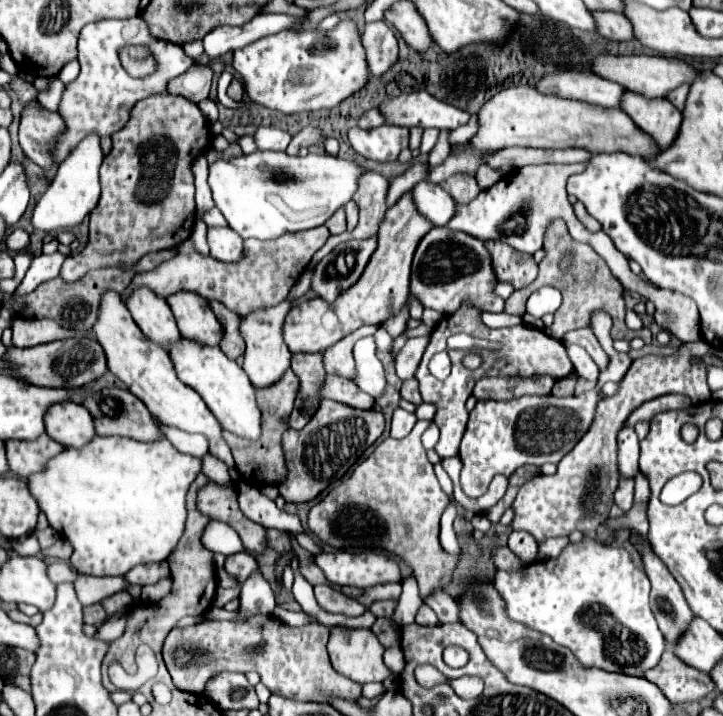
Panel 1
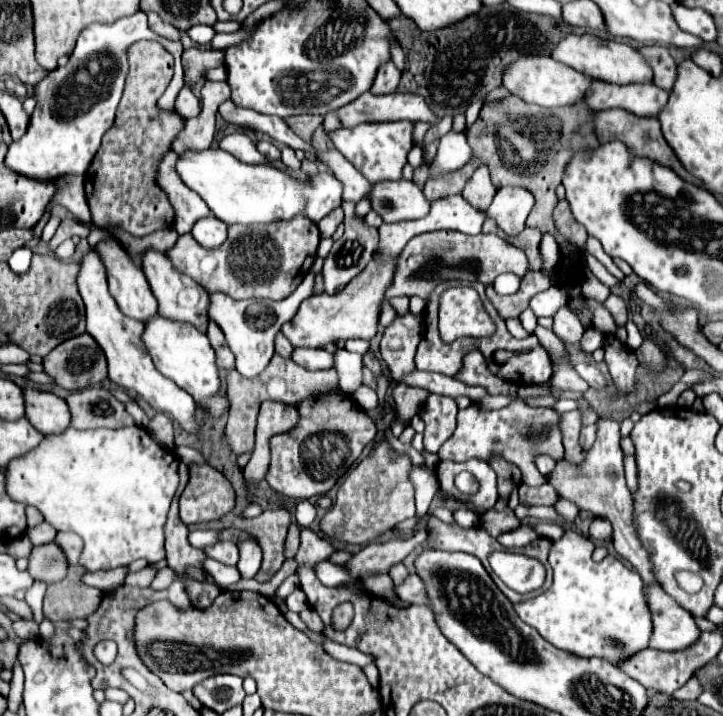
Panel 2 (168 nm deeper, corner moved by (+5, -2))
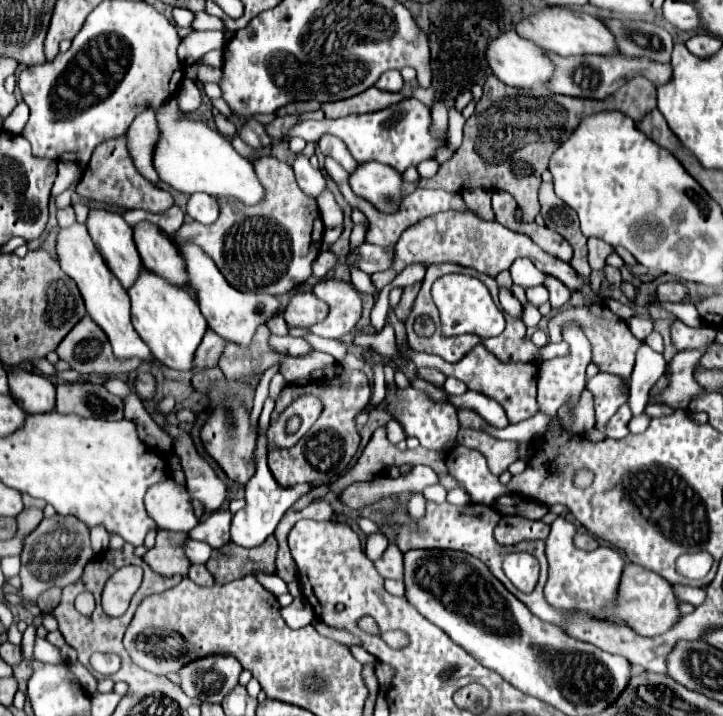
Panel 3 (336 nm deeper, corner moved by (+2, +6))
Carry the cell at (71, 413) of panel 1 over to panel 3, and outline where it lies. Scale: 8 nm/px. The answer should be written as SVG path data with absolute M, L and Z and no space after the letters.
M14 368L8 372L8 384L10 384L10 394L24 408L26 414L44 414L54 410L54 384L40 376L32 374L22 368Z

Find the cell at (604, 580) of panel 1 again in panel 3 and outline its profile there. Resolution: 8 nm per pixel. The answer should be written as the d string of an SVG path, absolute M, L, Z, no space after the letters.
M558 516L550 526L550 534L544 540L546 558L548 558L548 582L544 588L544 596L548 604L558 610L570 610L570 612L582 610L598 618L608 618L604 606L616 602L624 560L610 546L598 546L594 552L578 550L572 544L574 534L576 534L574 524L562 516Z

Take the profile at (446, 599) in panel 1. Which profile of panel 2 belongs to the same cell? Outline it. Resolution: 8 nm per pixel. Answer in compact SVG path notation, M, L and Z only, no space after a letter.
M413 554L405 560L407 568L409 568L409 578L403 582L403 586L399 586L399 588L395 588L395 590L397 590L397 594L401 596L401 600L405 600L405 602L409 602L409 604L421 604L421 606L431 608L429 596L425 596L425 582L417 576L411 558L413 558Z

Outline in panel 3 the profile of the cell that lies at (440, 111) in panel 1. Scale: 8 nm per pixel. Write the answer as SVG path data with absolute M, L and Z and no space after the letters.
M368 88L362 94L356 94L348 100L340 102L328 102L322 104L322 112L326 118L340 118L348 114L366 114L366 112L376 112L380 108L386 108L390 104L396 104L402 100L402 94L398 92L382 92L378 88Z

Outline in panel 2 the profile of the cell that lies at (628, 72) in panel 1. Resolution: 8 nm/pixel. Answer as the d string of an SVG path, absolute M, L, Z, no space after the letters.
M569 34L555 46L553 58L557 62L563 62L563 64L575 68L577 72L583 72L585 76L589 76L593 80L601 80L601 82L609 82L609 84L637 84L637 82L641 84L641 82L653 80L653 68L649 68L649 62L641 56L639 50L635 50L629 44L601 40L591 34L583 34L583 36Z

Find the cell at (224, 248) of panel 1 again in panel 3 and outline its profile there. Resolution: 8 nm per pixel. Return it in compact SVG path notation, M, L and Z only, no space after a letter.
M196 192L190 196L188 204L186 204L186 212L192 220L200 222L200 224L214 224L218 212L218 202L214 196L208 196L204 192Z

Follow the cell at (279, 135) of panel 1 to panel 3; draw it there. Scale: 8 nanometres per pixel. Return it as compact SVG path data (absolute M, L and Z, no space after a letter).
M296 156L296 162L294 162L294 172L296 172L296 180L298 180L298 186L302 188L302 192L310 198L318 198L324 190L326 190L326 180L322 176L320 170L312 168L310 160L306 156Z

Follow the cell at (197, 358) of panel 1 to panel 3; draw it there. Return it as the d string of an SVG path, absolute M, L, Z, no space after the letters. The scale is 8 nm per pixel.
M144 266L140 270L140 280L126 290L132 302L132 326L148 344L152 356L174 370L192 370L194 352L200 346L208 324L198 308L198 302L188 290L168 284L162 276L148 272Z

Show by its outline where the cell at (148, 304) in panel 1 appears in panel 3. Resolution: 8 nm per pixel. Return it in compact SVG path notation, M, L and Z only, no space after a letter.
M90 208L86 226L108 268L124 288L130 288L142 266L140 254L132 240L132 228L120 214L102 208Z

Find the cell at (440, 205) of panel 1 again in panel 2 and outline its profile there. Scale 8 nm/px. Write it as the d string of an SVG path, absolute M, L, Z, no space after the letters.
M385 180L373 184L369 192L373 210L383 218L383 222L417 220L429 214L429 200L423 190L409 180Z

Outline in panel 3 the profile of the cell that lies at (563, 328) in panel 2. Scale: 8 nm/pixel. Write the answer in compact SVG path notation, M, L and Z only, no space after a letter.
M546 276L544 286L548 286L548 290L550 290L550 304L554 308L560 308L570 300L570 290L560 280L556 280L554 276Z

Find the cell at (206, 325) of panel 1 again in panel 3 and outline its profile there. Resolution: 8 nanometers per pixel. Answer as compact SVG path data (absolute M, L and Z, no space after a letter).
M138 222L134 226L134 242L140 252L142 264L152 270L154 274L160 274L168 282L186 288L192 298L196 298L196 292L190 288L186 270L184 270L184 260L174 244L172 238L168 238L166 232L162 232L156 224L152 222Z

